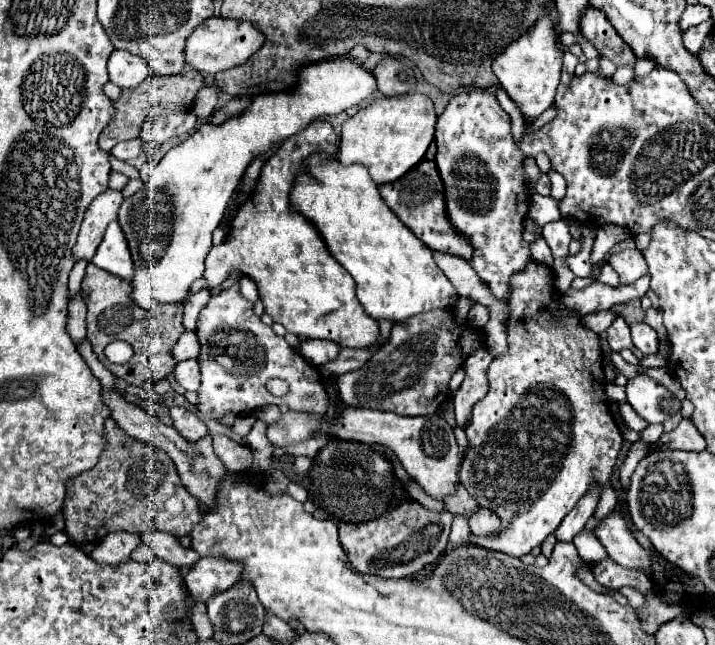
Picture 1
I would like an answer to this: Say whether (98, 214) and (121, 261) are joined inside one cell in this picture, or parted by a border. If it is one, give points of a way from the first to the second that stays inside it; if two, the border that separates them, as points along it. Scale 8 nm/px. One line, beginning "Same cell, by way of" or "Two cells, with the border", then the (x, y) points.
Two cells, with the border (90, 262), (103, 240), (109, 223), (118, 220)

